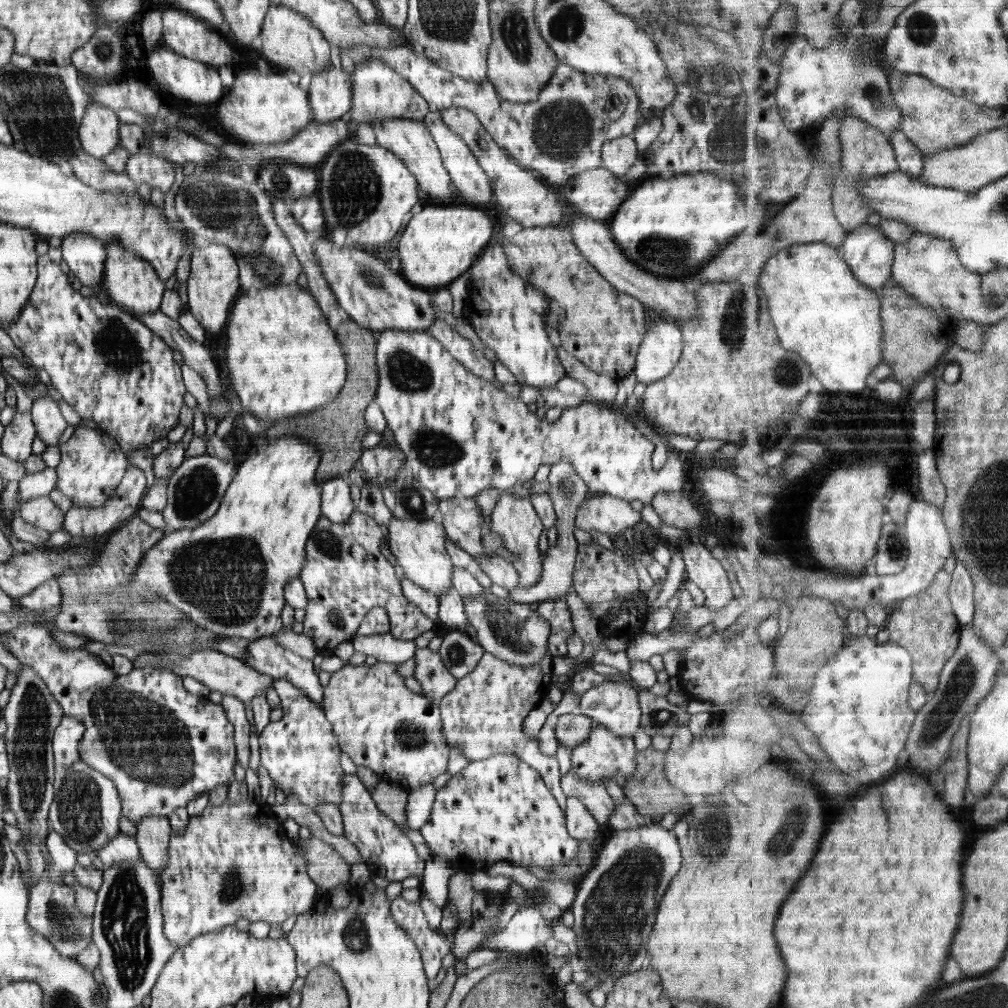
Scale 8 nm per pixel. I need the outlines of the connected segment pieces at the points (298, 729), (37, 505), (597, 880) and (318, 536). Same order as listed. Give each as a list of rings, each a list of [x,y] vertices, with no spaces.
[[[283,678],[276,679],[273,682],[273,687],[275,688],[275,691],[277,692],[279,699],[281,700],[280,708],[283,710],[283,715],[282,715],[282,718],[278,722],[271,722],[270,724],[267,724],[263,728],[263,731],[259,734],[259,751],[260,751],[260,760],[261,760],[262,766],[266,768],[270,778],[273,780],[276,787],[281,788],[287,796],[288,795],[297,796],[297,799],[301,803],[308,805],[316,814],[317,814],[317,808],[322,803],[337,804],[339,808],[339,804],[341,803],[341,790],[343,789],[343,776],[345,775],[344,770],[342,769],[342,767],[340,767],[339,761],[338,761],[342,750],[339,747],[336,737],[334,736],[332,725],[324,716],[324,711],[323,711],[321,704],[315,703],[311,698],[308,698],[308,696],[306,696],[306,694],[304,694],[302,690],[300,690],[299,688],[296,688],[296,686],[294,686],[294,684],[292,684],[289,680],[284,680]]]
[[[48,495],[24,501],[17,512],[28,524],[49,533],[63,528],[65,514]]]
[[[652,819],[646,826],[642,826],[640,828],[615,831],[614,834],[610,836],[608,842],[600,846],[599,853],[595,859],[595,864],[589,870],[589,872],[581,878],[575,899],[573,900],[572,906],[570,908],[574,917],[574,924],[572,925],[571,929],[578,936],[578,942],[573,950],[578,960],[578,965],[587,971],[589,967],[589,971],[592,973],[591,978],[596,977],[599,981],[604,983],[607,976],[614,976],[614,980],[618,980],[620,977],[639,971],[642,968],[642,963],[647,956],[647,940],[652,930],[652,926],[654,926],[654,920],[656,920],[656,912],[658,912],[659,908],[658,904],[660,904],[660,900],[662,900],[666,890],[669,888],[670,882],[676,875],[679,874],[679,870],[681,869],[681,864],[683,861],[682,846],[679,845],[679,841],[672,833],[673,832],[670,832],[670,830],[662,828],[658,820]]]
[[[354,510],[350,518],[343,523],[334,524],[324,515],[318,519],[314,530],[308,537],[305,551],[306,562],[299,579],[303,582],[308,597],[305,606],[303,633],[313,640],[313,643],[321,651],[332,651],[340,642],[351,640],[355,637],[355,632],[360,628],[364,616],[374,607],[384,608],[388,619],[390,619],[389,633],[394,638],[402,640],[412,640],[418,638],[422,632],[433,630],[435,622],[420,611],[414,603],[406,599],[402,593],[400,580],[394,573],[394,565],[382,554],[381,546],[384,532],[379,524],[367,514],[362,514]]]

